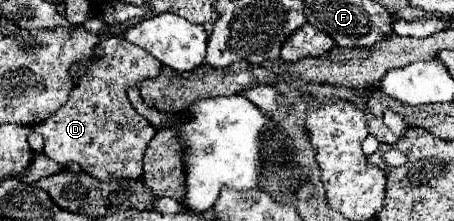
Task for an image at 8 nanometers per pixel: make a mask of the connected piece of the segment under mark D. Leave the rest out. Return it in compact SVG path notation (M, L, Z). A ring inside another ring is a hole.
M117 36L103 38L97 52L101 52L101 56L97 56L97 60L89 64L85 76L77 80L69 100L49 116L49 120L37 124L45 138L43 152L63 166L79 164L83 172L97 180L133 180L141 176L141 158L156 129L133 110L125 92L145 78L155 78L161 70L161 62L143 48Z

